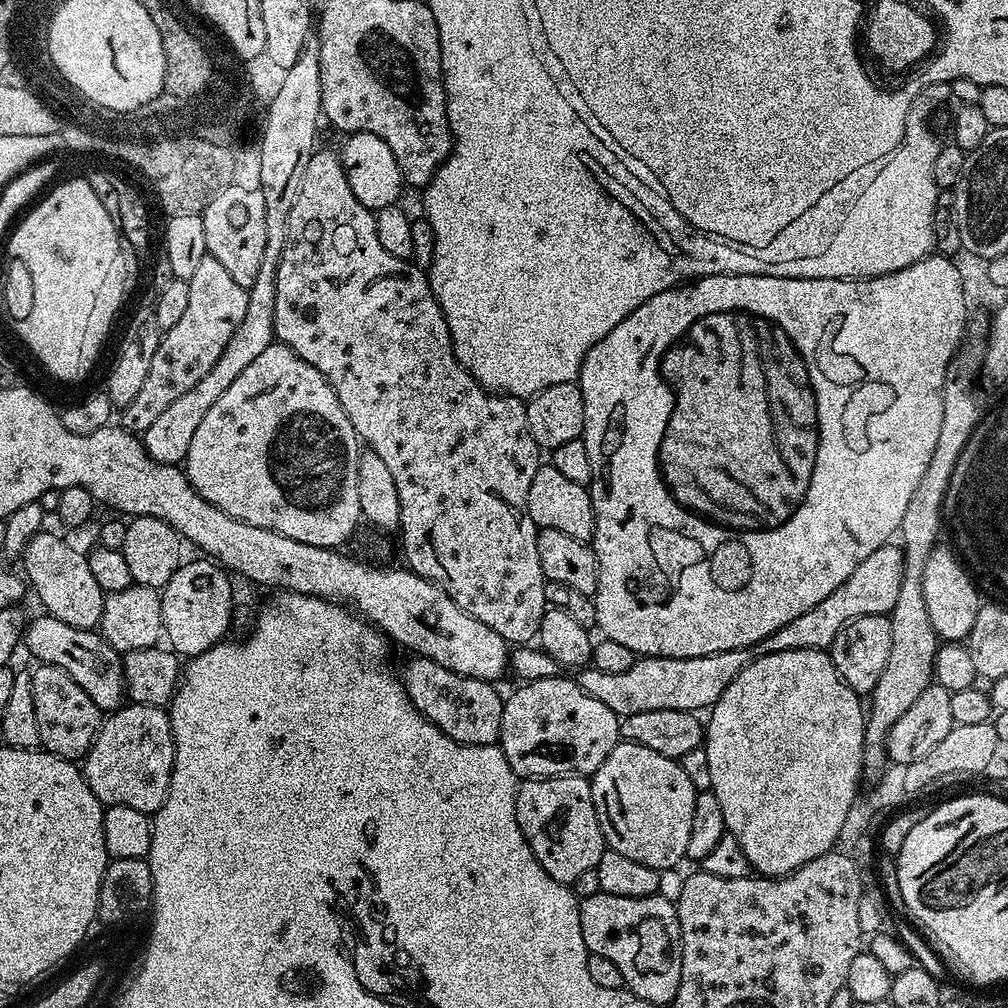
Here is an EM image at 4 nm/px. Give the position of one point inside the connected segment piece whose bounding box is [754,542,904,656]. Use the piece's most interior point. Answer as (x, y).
(873, 588)

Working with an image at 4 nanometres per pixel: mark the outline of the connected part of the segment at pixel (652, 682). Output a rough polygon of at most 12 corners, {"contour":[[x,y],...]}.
{"contour":[[745,650],[646,656],[626,674],[585,666],[578,687],[618,717],[699,713],[748,665]]}

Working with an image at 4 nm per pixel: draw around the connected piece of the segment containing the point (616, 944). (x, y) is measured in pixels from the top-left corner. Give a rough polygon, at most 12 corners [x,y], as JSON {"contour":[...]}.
{"contour":[[662,895],[580,900],[591,954],[624,987],[671,1005],[682,978],[676,905]]}

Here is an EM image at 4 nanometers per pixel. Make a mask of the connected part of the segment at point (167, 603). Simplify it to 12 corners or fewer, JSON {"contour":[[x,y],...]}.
{"contour":[[181,563],[160,592],[163,635],[191,658],[229,635],[229,573]]}

